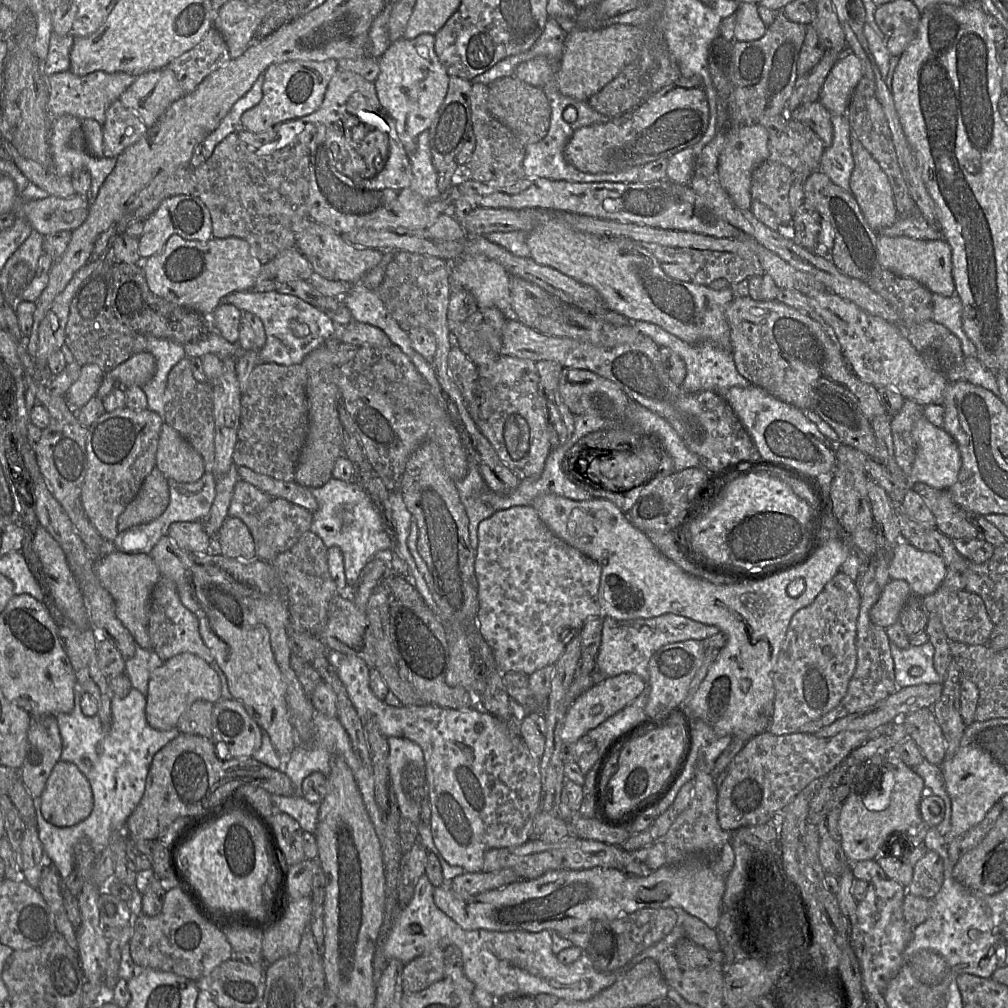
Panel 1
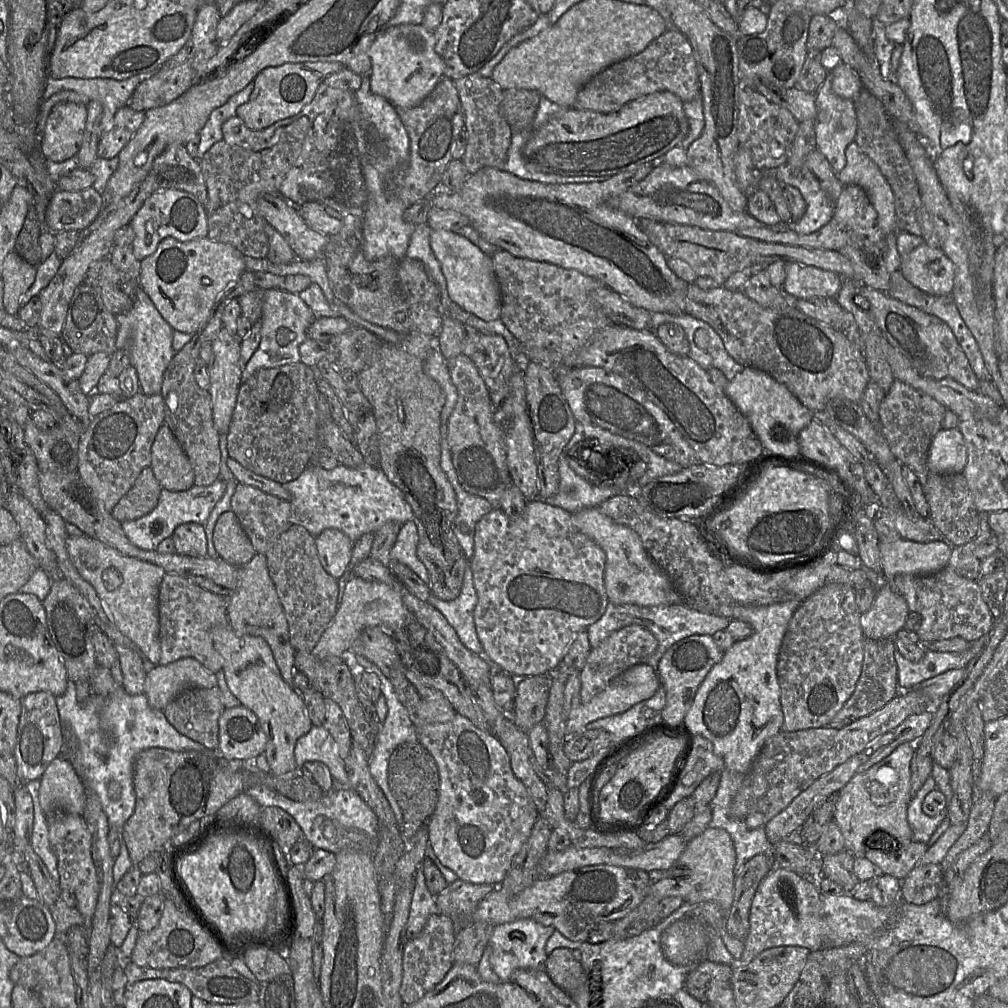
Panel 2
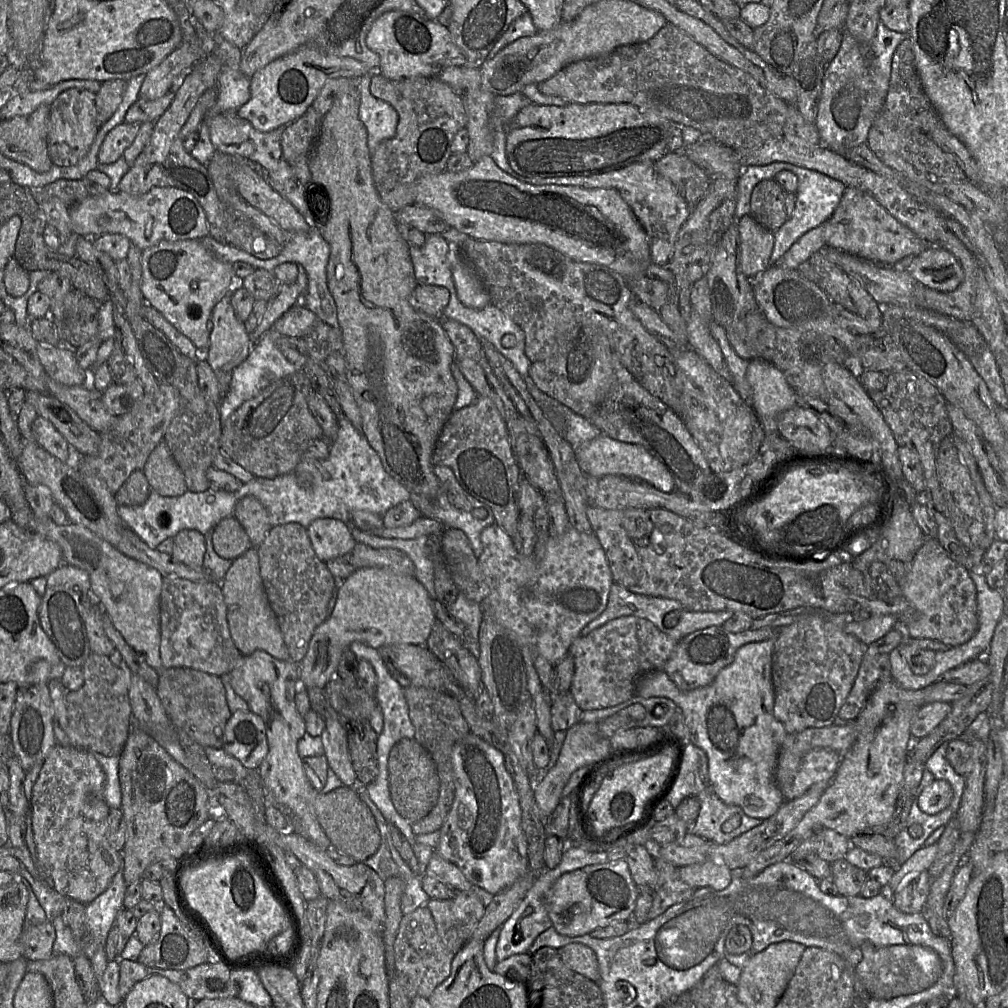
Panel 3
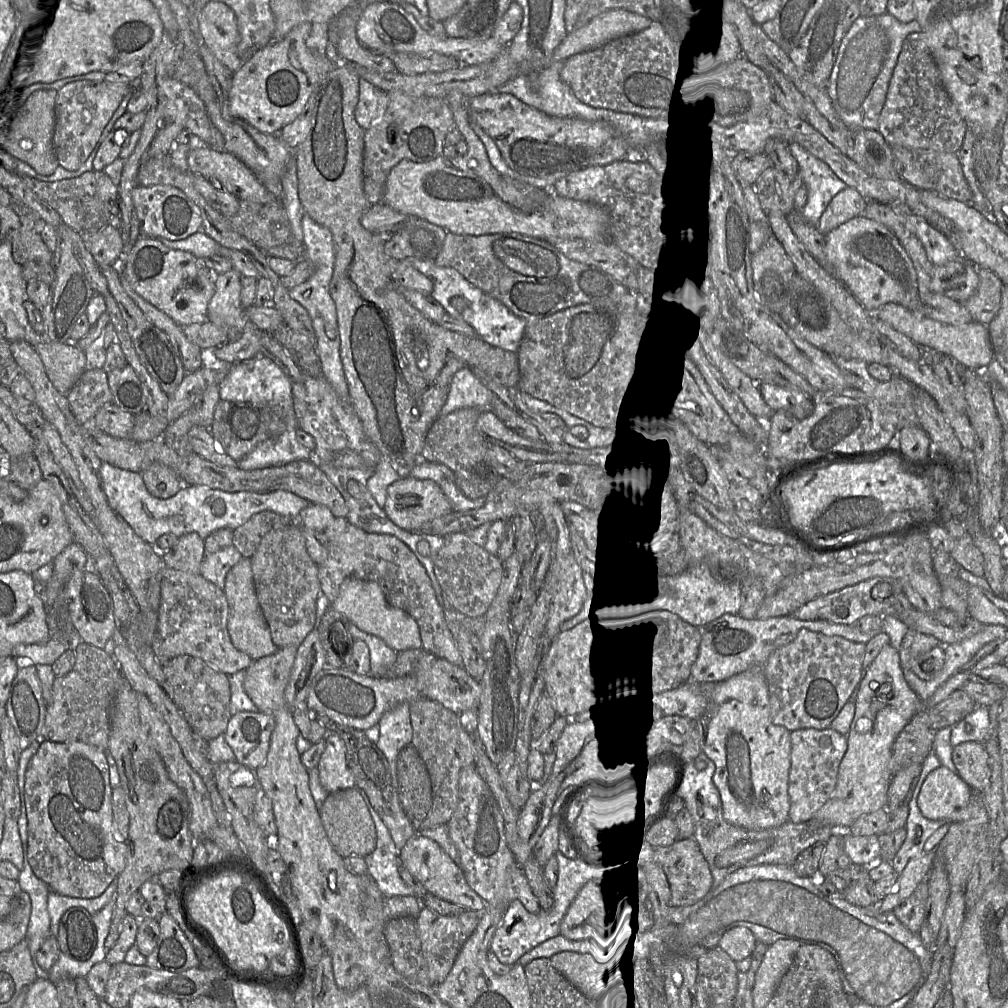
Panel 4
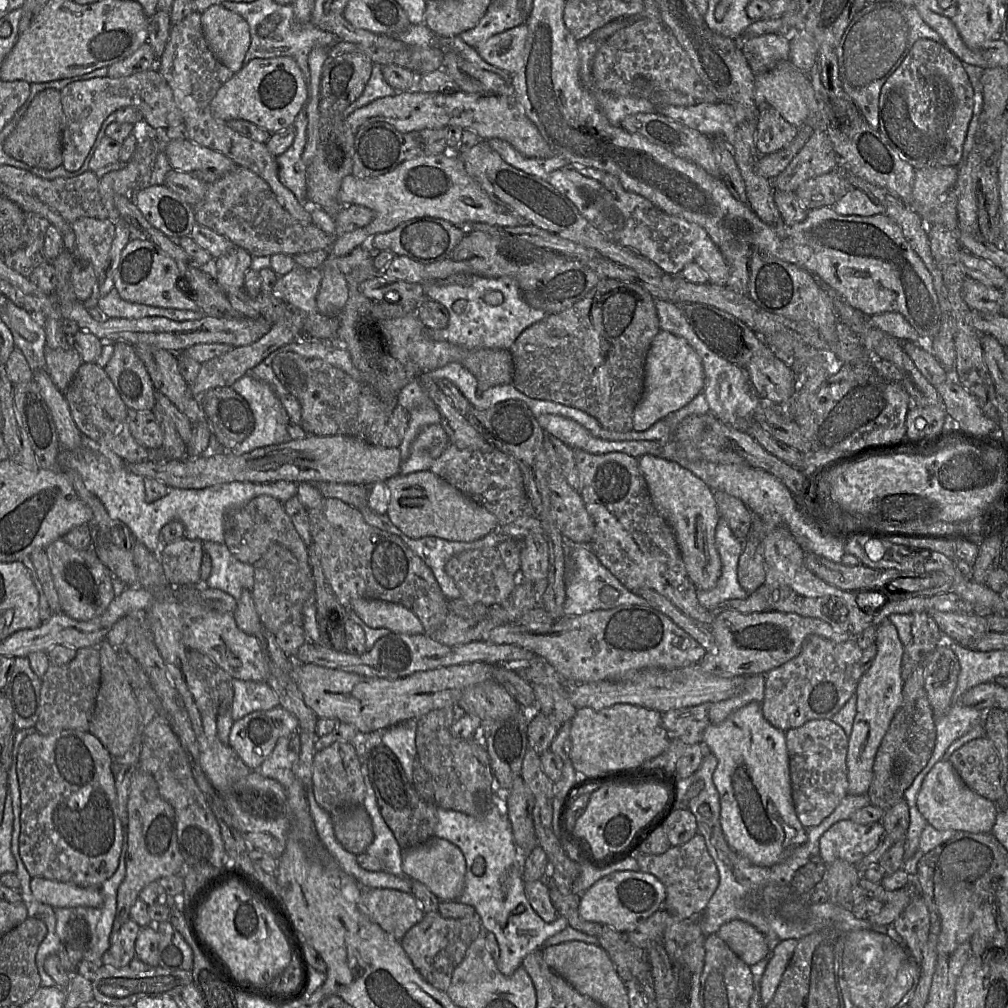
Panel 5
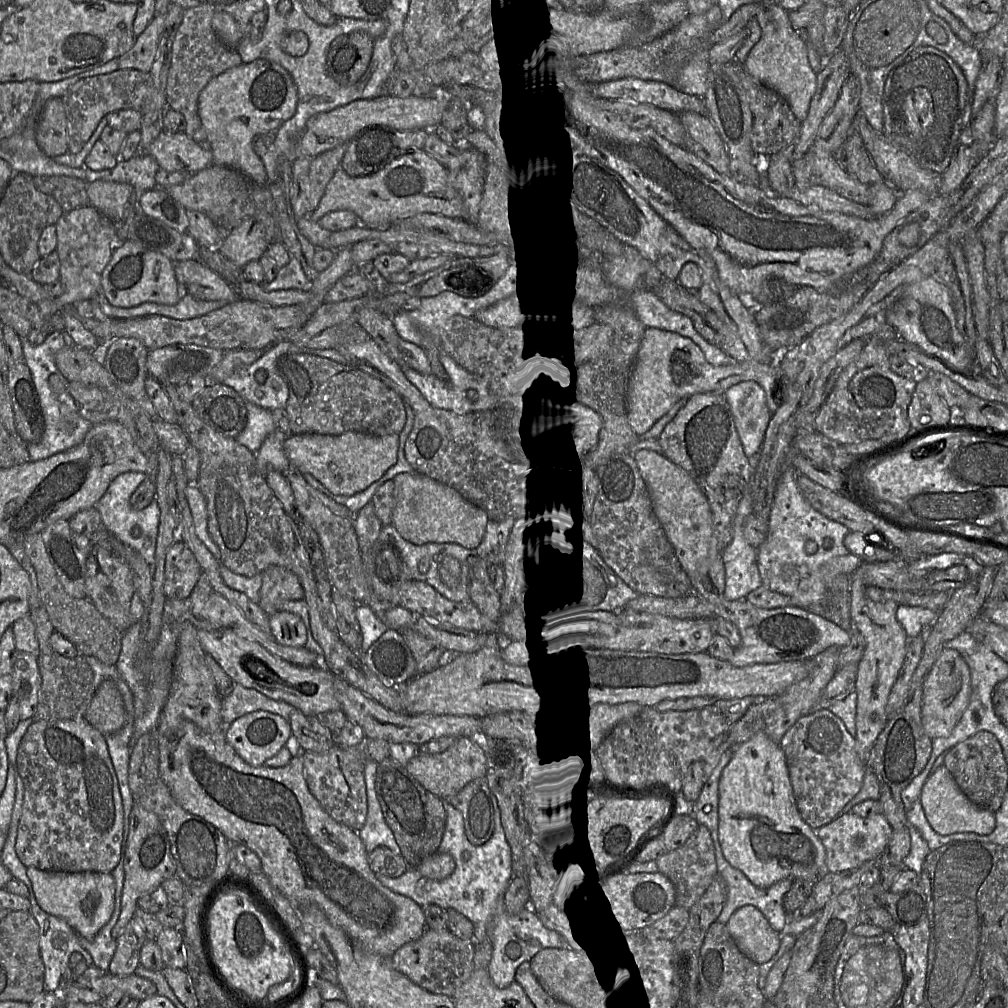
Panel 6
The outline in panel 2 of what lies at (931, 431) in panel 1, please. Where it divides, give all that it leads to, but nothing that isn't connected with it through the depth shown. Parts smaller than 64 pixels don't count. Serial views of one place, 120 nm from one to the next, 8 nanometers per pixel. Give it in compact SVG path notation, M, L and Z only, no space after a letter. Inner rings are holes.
M958 428L941 429L933 437L928 451L930 473L961 473L967 462L967 447Z

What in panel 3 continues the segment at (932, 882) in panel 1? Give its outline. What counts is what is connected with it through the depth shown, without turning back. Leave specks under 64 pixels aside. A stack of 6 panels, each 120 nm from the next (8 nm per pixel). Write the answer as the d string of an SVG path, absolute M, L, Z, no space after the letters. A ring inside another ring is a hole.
M927 871L913 876L892 895L894 906L901 912L914 914L923 912L930 892L930 878Z

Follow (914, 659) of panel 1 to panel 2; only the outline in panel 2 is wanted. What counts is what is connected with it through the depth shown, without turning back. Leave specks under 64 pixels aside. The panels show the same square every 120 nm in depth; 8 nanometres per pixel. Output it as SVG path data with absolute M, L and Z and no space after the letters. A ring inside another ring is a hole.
M987 634L978 640L969 642L969 647L963 652L949 653L925 650L923 658L916 663L907 660L895 650L894 659L897 666L899 693L914 690L921 682L946 671L965 668L986 642Z

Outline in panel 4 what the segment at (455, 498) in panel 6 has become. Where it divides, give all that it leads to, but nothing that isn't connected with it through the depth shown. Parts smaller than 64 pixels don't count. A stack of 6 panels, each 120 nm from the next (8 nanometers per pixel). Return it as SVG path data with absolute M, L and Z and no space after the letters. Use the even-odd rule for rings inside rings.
M406 476L401 477L388 487L384 511L395 525L403 530L413 532L426 523L453 512L453 509L449 498L436 482Z

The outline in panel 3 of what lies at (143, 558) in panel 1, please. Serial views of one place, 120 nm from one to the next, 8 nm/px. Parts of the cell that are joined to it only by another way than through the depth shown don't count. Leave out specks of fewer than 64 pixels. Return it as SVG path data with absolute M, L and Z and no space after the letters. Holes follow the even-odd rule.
M34 517L34 532L56 542L62 550L65 563L85 570L89 574L92 595L110 616L115 628L131 647L145 657L152 668L160 671L162 669L160 657L160 594L163 575L155 568L124 555L111 544L81 525L74 523L58 525L51 518L40 519Z

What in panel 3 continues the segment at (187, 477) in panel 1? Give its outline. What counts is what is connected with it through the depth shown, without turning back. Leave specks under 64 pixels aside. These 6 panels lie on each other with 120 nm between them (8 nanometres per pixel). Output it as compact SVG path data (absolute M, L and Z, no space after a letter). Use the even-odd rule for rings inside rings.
M164 439L151 452L142 471L151 489L161 496L181 496L188 491L184 473Z

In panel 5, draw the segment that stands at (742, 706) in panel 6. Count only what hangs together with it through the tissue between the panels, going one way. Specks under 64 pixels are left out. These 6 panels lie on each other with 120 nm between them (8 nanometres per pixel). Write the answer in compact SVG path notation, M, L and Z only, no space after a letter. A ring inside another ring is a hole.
M713 702L669 710L662 713L662 723L669 739L685 744L702 742L705 729L710 725L709 709Z

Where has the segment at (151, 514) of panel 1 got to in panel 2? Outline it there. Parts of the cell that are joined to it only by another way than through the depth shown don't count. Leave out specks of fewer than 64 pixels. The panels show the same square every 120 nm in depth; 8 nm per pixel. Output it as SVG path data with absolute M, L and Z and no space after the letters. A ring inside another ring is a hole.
M144 468L131 489L113 508L113 517L123 523L149 514L158 505L161 490L152 468Z

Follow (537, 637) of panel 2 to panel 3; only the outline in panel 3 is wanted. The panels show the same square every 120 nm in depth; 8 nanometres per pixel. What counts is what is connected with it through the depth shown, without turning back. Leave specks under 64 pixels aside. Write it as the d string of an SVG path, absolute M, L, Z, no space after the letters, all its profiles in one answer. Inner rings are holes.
M496 523L483 529L480 539L482 543L482 553L478 557L478 561L491 588L491 592L488 597L480 604L482 613L494 616L502 626L512 631L521 645L521 651L523 645L531 645L542 657L548 660L551 664L556 665L568 653L569 647L574 640L580 636L583 628L592 620L596 619L607 606L612 585L612 577L609 562L602 545L599 543L594 534L580 532L570 524L562 535L556 537L549 536L545 554L541 559L536 559L534 557L534 553L532 556L523 556L520 554L516 550L512 538Z

